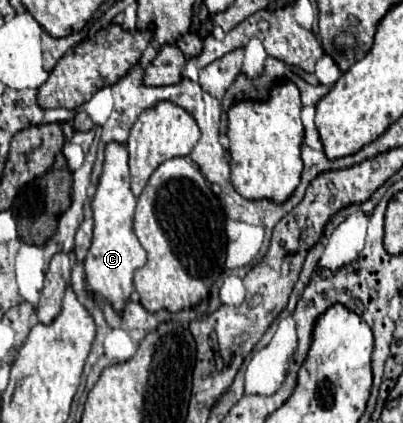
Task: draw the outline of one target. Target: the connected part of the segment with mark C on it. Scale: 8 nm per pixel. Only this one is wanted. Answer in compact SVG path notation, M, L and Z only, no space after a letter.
M107 144L105 166L99 178L99 188L91 202L93 208L93 242L83 260L87 276L87 292L97 294L113 306L115 312L123 312L125 304L133 292L133 274L147 264L147 252L141 248L137 236L133 234L133 216L137 200L129 188L129 166L127 148L121 144Z

